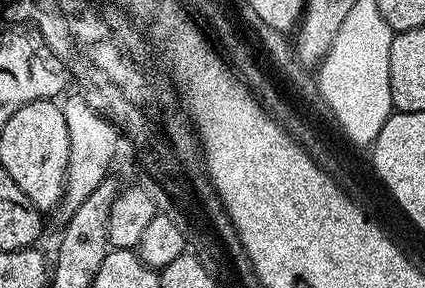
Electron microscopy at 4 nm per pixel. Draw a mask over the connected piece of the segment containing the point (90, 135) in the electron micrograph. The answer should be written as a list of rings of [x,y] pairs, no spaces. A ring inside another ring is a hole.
[[[67,96],[61,102],[64,123],[68,123],[68,167],[66,168],[66,190],[62,193],[62,200],[58,202],[57,212],[63,218],[70,217],[100,187],[100,183],[105,177],[111,176],[110,164],[114,161],[114,156],[118,153],[119,130],[113,121],[109,121],[105,115],[96,112],[90,105],[89,100],[84,96]]]

